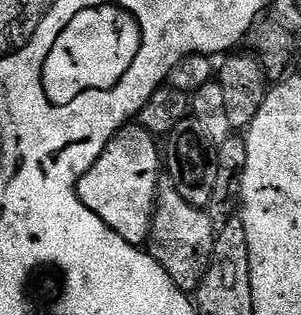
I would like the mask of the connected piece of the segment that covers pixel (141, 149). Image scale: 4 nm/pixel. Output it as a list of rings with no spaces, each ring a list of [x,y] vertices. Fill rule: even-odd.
[[[127,125],[116,132],[112,141],[108,141],[104,153],[96,157],[96,165],[92,165],[92,169],[80,177],[78,196],[82,204],[92,209],[92,213],[96,213],[104,225],[108,225],[108,229],[124,237],[124,241],[134,247],[142,247],[147,242],[153,223],[155,199],[163,169],[159,140],[141,125]]]

